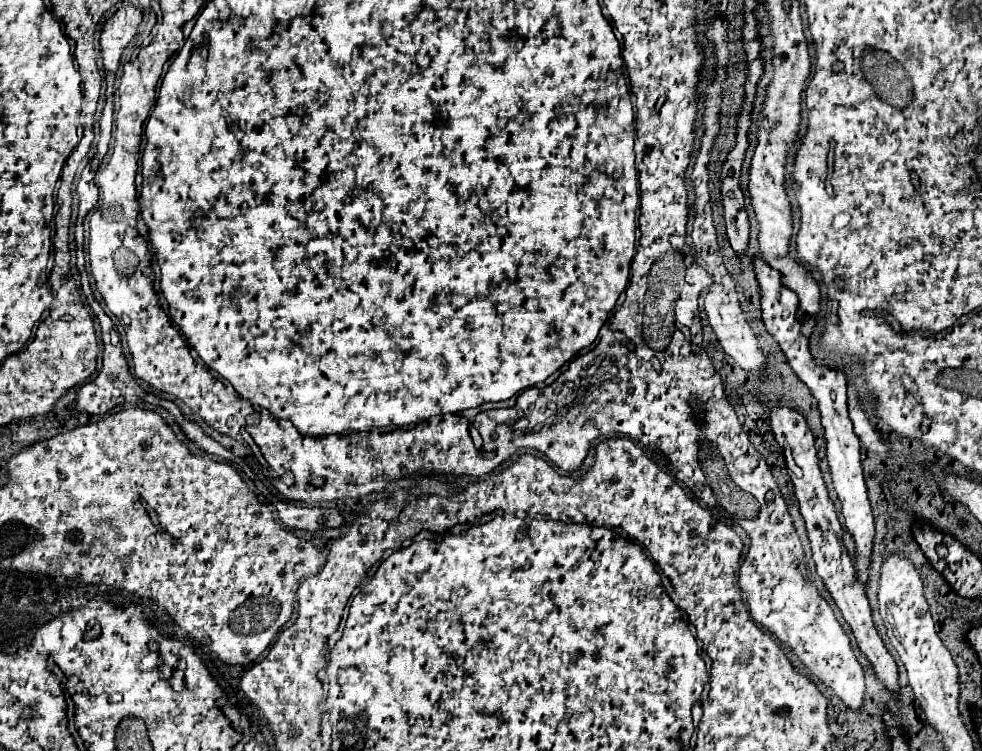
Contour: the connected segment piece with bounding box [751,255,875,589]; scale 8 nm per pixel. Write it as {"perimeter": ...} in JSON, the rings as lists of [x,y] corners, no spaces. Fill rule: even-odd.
{"perimeter":[[[755,255],[751,261],[753,261],[755,277],[757,277],[757,283],[761,289],[761,311],[763,311],[763,323],[767,327],[767,333],[773,335],[773,339],[779,343],[781,351],[785,353],[789,367],[809,387],[809,391],[813,393],[813,397],[819,403],[821,425],[825,429],[825,439],[827,439],[827,461],[829,461],[829,469],[831,469],[833,487],[835,487],[837,497],[843,505],[845,527],[855,541],[855,555],[853,555],[855,577],[867,589],[869,587],[869,563],[871,563],[871,555],[873,555],[875,523],[873,523],[873,511],[871,511],[867,485],[865,485],[865,477],[863,477],[861,441],[855,435],[851,419],[847,415],[847,381],[845,381],[845,375],[841,371],[829,369],[825,365],[817,365],[813,361],[813,357],[809,355],[809,349],[807,349],[807,341],[809,341],[809,335],[813,331],[815,321],[809,317],[805,321],[797,319],[799,299],[797,299],[795,291],[791,291],[789,287],[783,285],[783,281],[781,281],[783,275],[777,269],[767,265],[767,261],[759,255]]]}

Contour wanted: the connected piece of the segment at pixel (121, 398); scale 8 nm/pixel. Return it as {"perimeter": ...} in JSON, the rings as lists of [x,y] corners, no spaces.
{"perimeter":[[[99,321],[101,326],[101,339],[103,339],[103,369],[97,373],[97,379],[91,379],[89,383],[77,387],[77,399],[73,403],[73,413],[89,413],[89,415],[105,415],[117,405],[125,403],[139,403],[145,401],[145,391],[139,387],[139,383],[129,373],[127,361],[121,351],[121,341],[117,337],[117,331],[111,321]]]}

